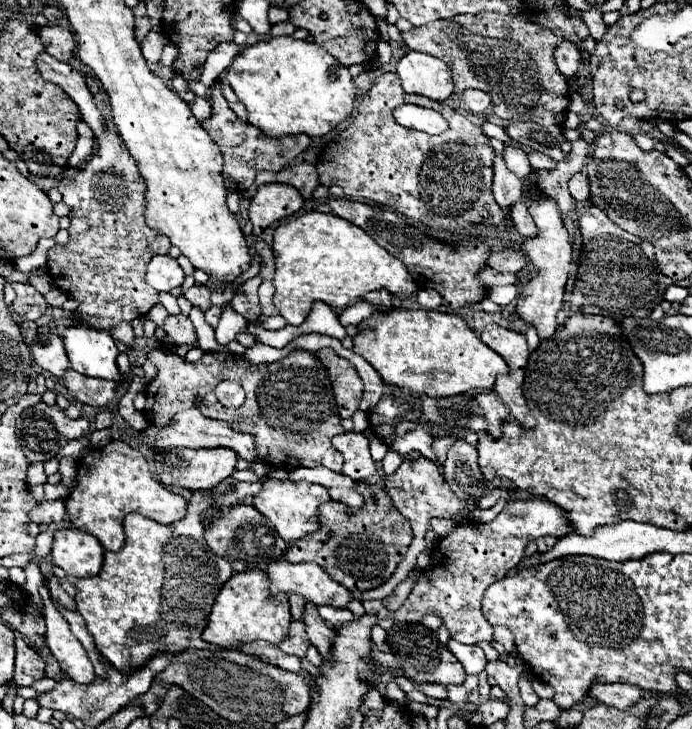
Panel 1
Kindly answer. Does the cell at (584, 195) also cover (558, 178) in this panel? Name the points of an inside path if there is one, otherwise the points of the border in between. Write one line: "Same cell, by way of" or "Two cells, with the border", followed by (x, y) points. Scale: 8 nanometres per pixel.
Two cells, with the border (576, 205), (575, 199), (572, 197), (572, 194), (569, 190), (569, 182), (570, 179), (572, 179), (572, 177), (576, 173), (585, 171)

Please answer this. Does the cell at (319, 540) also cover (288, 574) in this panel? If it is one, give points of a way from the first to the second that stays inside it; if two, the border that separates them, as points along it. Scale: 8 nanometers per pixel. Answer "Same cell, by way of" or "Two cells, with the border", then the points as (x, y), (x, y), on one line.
Two cells, with the border (283, 558), (293, 564), (310, 562), (321, 565), (322, 569), (325, 569), (326, 573), (329, 573), (330, 577), (336, 581)

